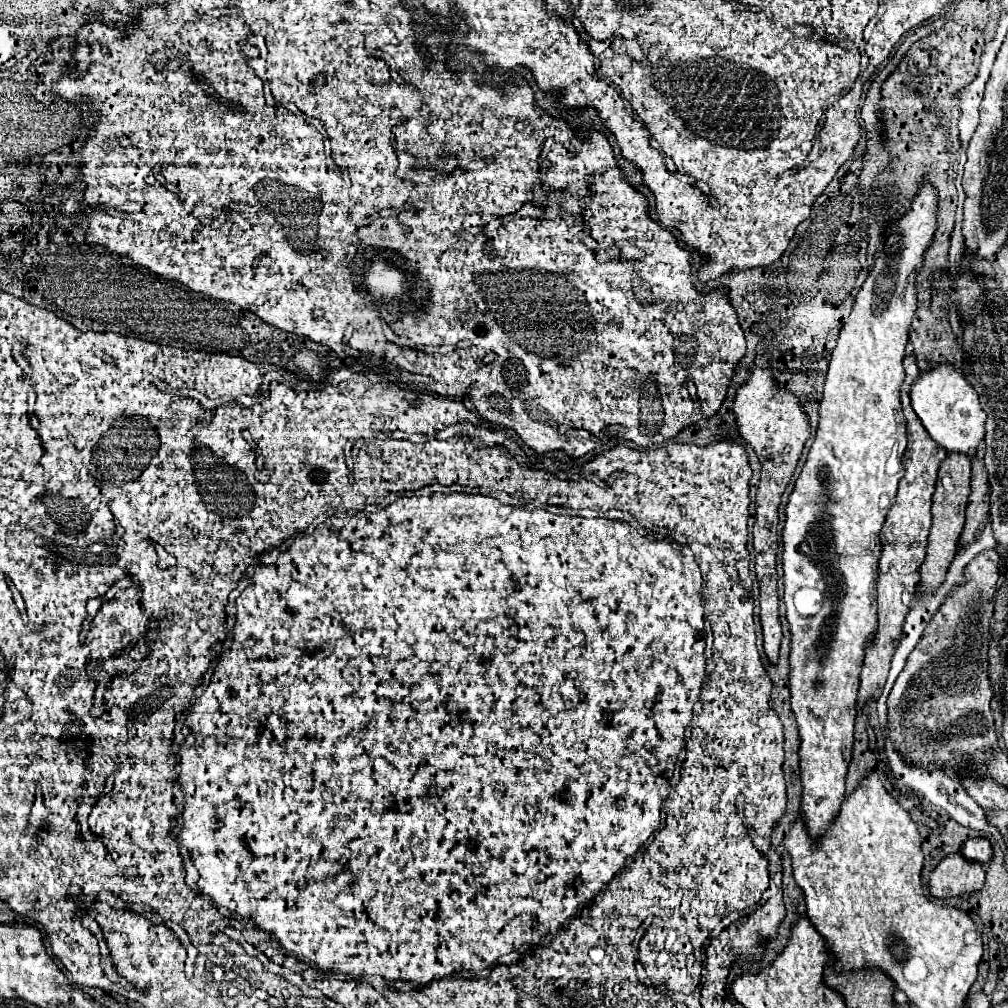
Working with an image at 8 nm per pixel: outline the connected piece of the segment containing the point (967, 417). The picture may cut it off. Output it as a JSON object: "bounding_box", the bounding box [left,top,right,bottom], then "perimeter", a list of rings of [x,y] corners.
{"bounding_box":[911,364,985,456],"perimeter":[[[941,364],[923,372],[921,378],[911,386],[911,406],[929,436],[947,452],[973,456],[983,442],[985,412],[979,406],[977,392],[973,390],[973,386],[969,386],[969,382],[965,382],[961,370]]]}

